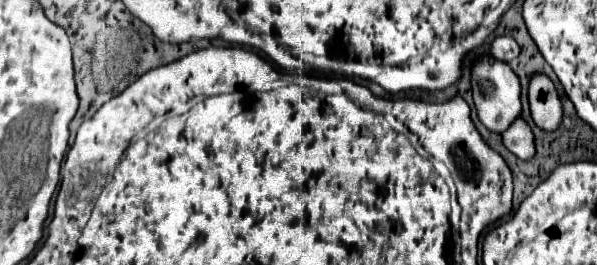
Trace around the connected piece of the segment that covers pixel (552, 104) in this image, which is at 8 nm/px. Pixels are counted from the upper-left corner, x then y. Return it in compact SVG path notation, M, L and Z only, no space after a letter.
M535 74L529 84L529 106L533 122L545 130L553 132L563 122L563 106L555 84L545 74Z

